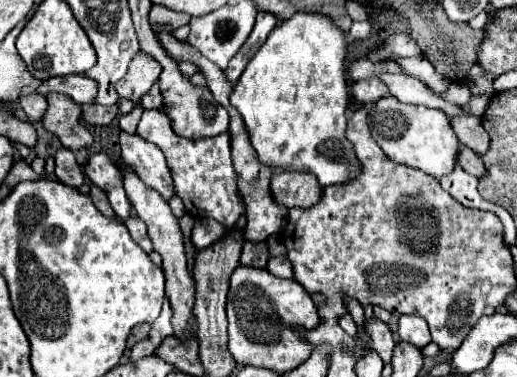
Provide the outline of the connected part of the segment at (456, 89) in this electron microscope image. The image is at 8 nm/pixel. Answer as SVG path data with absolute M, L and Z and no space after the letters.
M451 83L443 93L437 93L437 91L431 89L431 87L427 87L427 89L429 89L433 95L441 97L443 101L453 103L453 105L459 105L459 107L465 107L465 105L469 103L469 99L471 99L469 87L467 87L467 85L461 85L461 83Z

